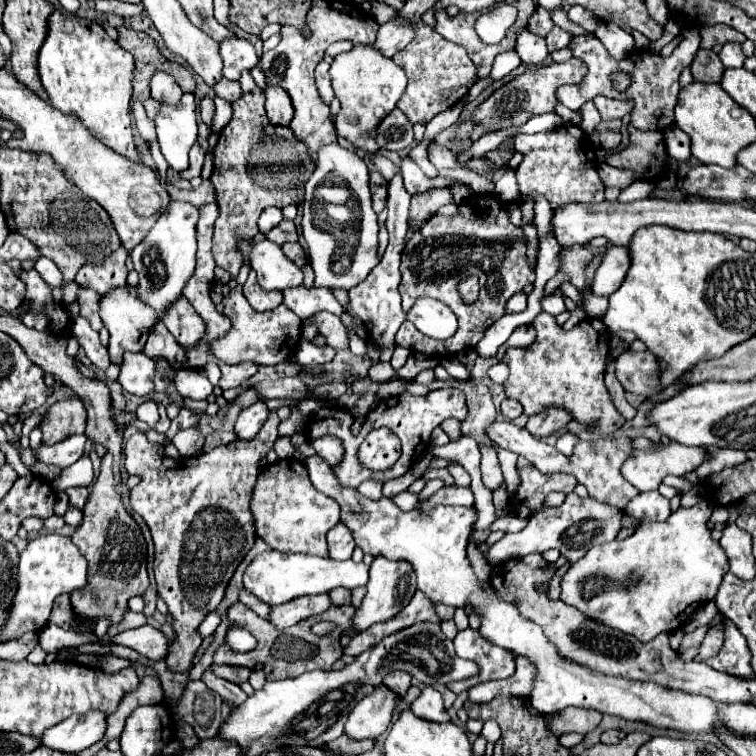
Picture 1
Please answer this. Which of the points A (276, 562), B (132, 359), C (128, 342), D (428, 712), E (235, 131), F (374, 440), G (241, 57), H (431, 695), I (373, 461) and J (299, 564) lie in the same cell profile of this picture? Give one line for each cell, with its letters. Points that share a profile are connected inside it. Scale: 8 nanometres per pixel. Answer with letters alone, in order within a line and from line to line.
A J
B
C
D H
E
F I
G

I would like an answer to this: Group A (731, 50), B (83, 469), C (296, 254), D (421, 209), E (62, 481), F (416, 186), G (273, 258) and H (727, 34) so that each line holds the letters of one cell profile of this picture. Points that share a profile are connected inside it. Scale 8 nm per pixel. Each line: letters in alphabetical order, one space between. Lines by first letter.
A
B E
C
D
F
G
H

